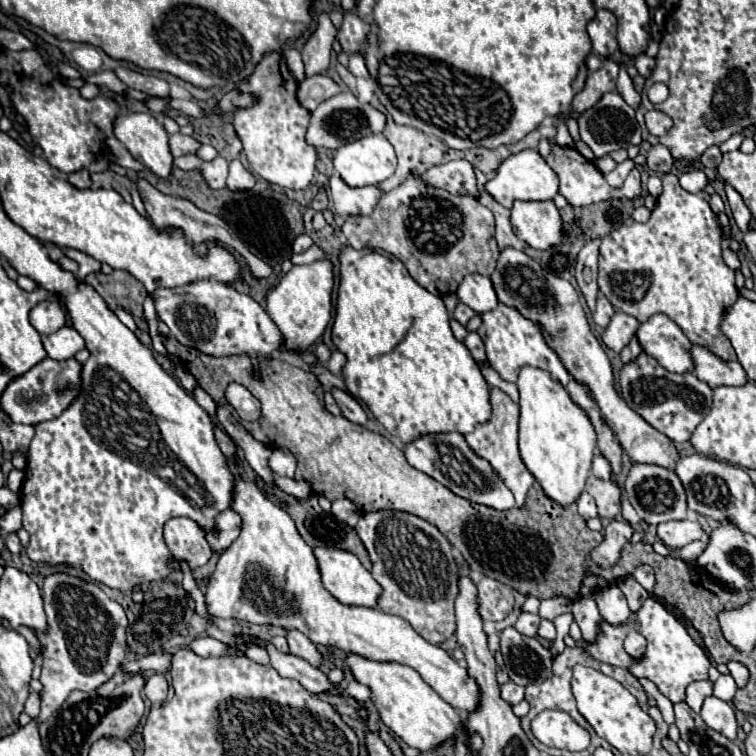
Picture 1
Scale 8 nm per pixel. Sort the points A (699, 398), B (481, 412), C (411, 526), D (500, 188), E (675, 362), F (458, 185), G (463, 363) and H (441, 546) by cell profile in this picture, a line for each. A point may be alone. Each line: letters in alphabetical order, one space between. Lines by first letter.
A
B G
C H
D
E
F

